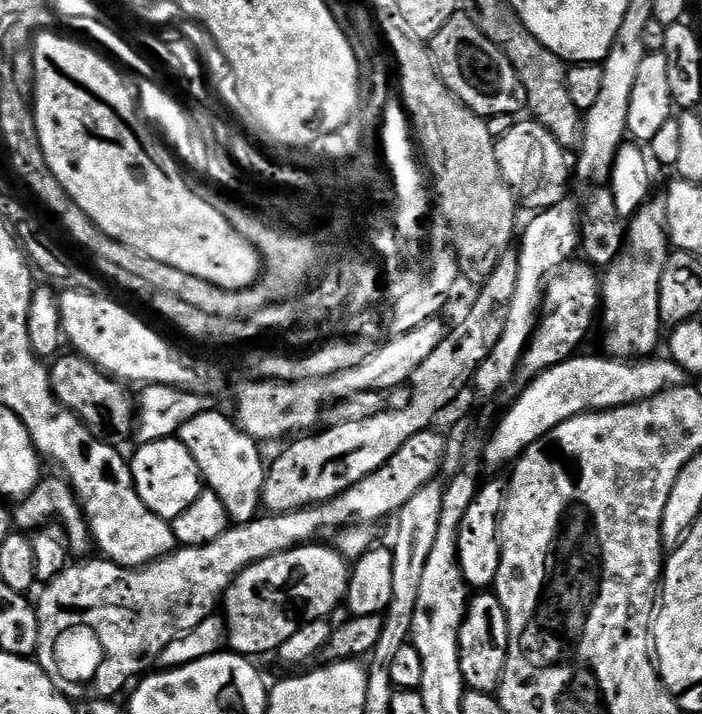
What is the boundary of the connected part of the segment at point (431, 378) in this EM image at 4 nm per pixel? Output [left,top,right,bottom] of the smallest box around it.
[261,250,518,514]

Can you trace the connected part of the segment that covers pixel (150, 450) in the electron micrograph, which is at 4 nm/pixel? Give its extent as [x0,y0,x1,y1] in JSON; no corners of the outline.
[130,438,202,522]

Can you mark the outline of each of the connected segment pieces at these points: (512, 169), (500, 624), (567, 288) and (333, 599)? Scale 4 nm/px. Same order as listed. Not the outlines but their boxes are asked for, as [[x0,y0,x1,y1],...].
[[496,119,570,210],[460,590,508,693],[516,262,602,383],[222,542,349,658]]

